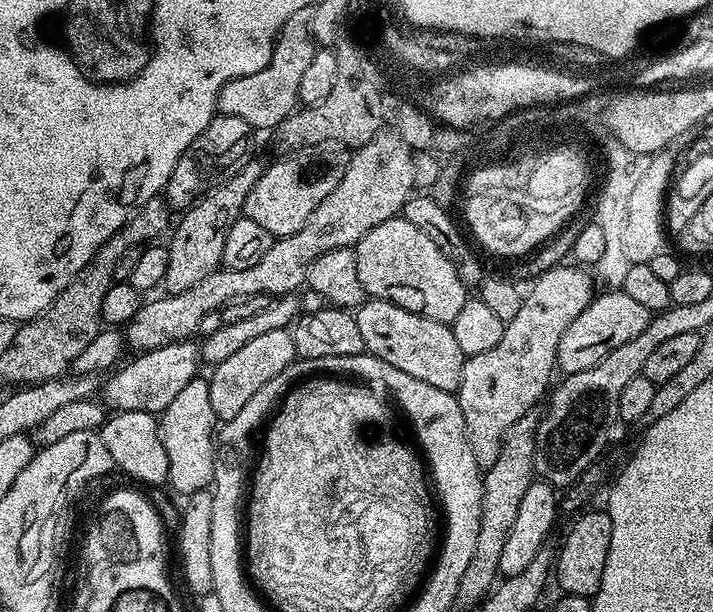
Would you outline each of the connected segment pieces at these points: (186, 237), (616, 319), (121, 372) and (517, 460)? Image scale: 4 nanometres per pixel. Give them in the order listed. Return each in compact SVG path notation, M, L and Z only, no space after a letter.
M249 159L240 172L234 174L226 182L200 197L191 208L183 213L180 225L170 232L172 241L166 244L168 261L164 275L163 291L168 294L182 294L182 290L190 290L190 286L202 282L202 278L210 278L222 265L222 246L226 246L226 234L230 234L230 226L242 214L242 209L250 190L254 190L254 182L262 178L265 161Z
M604 290L601 294L593 295L592 300L584 310L566 327L557 344L557 354L555 367L559 369L564 376L578 374L578 370L590 370L610 350L618 346L626 346L630 338L636 338L646 330L646 326L652 321L653 313L646 310L646 306L630 298L622 290Z
M191 339L179 340L170 346L139 353L133 364L125 363L107 377L109 380L105 384L103 382L103 403L116 412L164 412L166 406L170 406L174 397L186 387L186 382L197 379L196 367L201 367L202 361L199 347L192 343Z
M536 410L528 411L506 430L502 438L502 446L494 466L483 473L482 510L478 522L478 542L474 545L474 554L466 566L466 580L474 580L476 570L474 564L494 564L494 560L502 555L506 537L514 527L518 509L526 490L537 479L534 466L534 446L536 445L536 431L540 425L541 413Z

